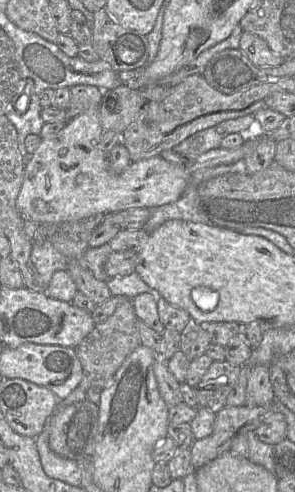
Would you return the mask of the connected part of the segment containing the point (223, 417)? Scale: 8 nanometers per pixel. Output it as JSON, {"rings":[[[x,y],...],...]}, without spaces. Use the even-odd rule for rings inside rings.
{"rings":[[[247,405],[222,408],[217,414],[214,429],[208,437],[195,440],[191,446],[191,465],[195,470],[230,451],[233,439],[238,434],[254,431],[262,423],[270,407]]]}

